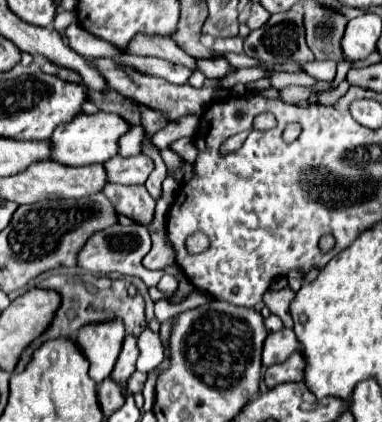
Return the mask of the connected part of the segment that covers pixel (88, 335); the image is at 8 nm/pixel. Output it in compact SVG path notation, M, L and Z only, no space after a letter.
M114 317L114 321L100 321L98 325L84 325L78 331L76 341L80 349L86 351L84 355L90 361L90 377L94 377L94 381L102 383L112 373L124 335L126 329L118 317Z

